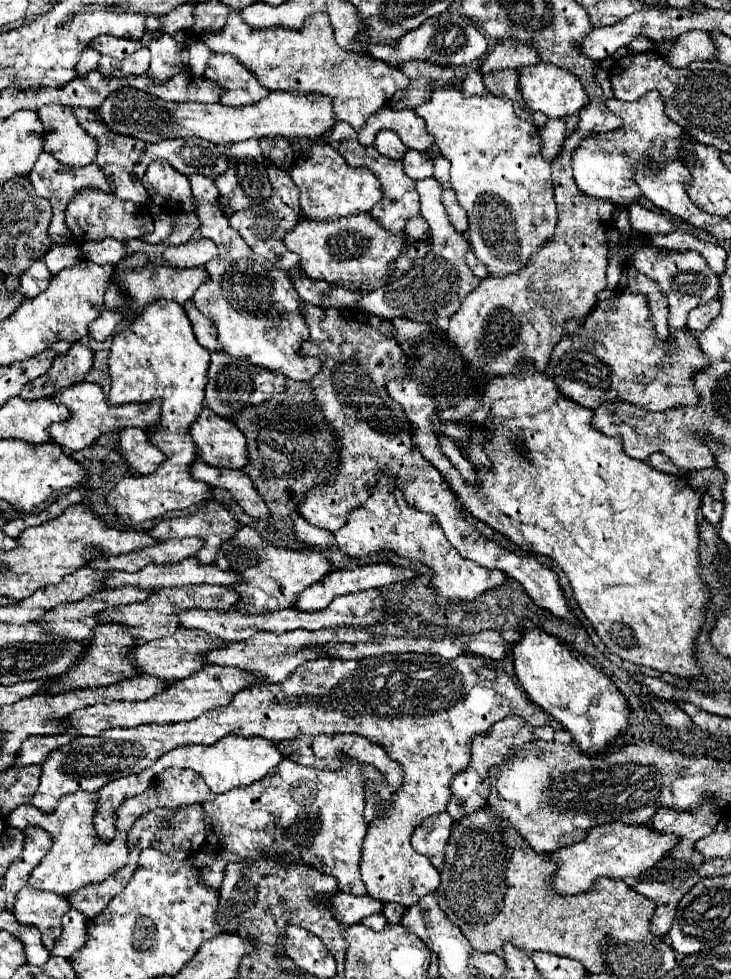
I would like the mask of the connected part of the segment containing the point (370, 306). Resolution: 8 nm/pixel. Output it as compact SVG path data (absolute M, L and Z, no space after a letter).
M429 177L416 181L416 190L420 196L420 215L428 221L432 229L432 249L426 253L424 259L416 261L416 265L398 281L392 285L384 285L372 293L366 293L356 307L382 317L382 319L396 319L396 317L406 317L418 323L434 323L442 317L450 317L460 309L462 299L472 293L478 287L478 277L470 271L466 265L466 246L469 241L462 231L456 231L454 225L450 223L446 209L442 204L442 187L434 178Z

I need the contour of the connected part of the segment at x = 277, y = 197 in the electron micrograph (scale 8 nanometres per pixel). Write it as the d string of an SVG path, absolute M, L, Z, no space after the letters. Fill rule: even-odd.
M266 163L266 165L268 165L268 175L272 179L272 195L268 197L268 201L264 201L256 209L248 209L248 211L240 211L240 213L230 213L228 221L230 221L232 229L236 229L242 235L242 239L250 245L252 251L256 251L258 255L262 255L268 261L272 261L278 269L286 269L288 271L288 269L298 265L300 257L296 257L292 251L288 251L284 247L282 239L284 239L284 235L288 231L292 231L296 227L296 223L300 219L298 217L300 215L300 205L298 205L300 193L296 191L296 185L292 183L288 173L280 171L278 167L274 167L270 163Z

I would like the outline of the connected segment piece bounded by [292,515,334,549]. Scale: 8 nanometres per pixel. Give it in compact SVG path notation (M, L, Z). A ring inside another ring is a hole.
M294 515L292 519L294 519L292 529L294 529L296 539L300 539L300 541L312 545L312 547L322 547L322 549L328 549L328 547L332 545L332 537L334 537L334 535L332 535L330 531L312 527L312 525L310 525L304 517L300 517L300 515Z

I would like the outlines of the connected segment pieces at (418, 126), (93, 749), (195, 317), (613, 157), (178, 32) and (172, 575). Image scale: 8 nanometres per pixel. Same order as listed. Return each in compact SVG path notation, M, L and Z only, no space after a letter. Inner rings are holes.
M384 105L384 109L376 111L364 125L364 129L358 131L358 141L362 145L372 145L376 139L376 133L382 129L392 129L394 133L398 133L398 137L402 137L402 143L408 149L416 149L416 151L428 151L434 141L432 135L426 133L426 125L424 119L420 119L412 109L390 109Z
M382 655L382 657L366 657L358 661L340 661L340 659L318 659L308 661L292 673L284 683L274 685L256 685L252 689L242 689L234 695L228 707L218 707L212 713L206 713L188 723L170 723L170 725L138 725L132 729L124 729L124 739L114 739L98 735L98 737L76 737L72 743L52 751L48 759L42 763L40 785L30 801L36 809L44 813L52 813L56 801L62 795L74 791L98 791L108 781L140 773L148 769L158 757L166 751L172 751L182 745L214 745L222 737L234 733L242 737L264 737L268 741L290 741L300 735L338 735L338 733L354 733L362 735L368 741L374 741L384 747L392 761L398 761L404 769L404 783L396 793L392 793L390 807L380 807L376 819L372 821L368 835L364 839L364 849L360 855L360 873L364 887L370 897L380 901L394 901L402 905L416 903L422 895L434 893L440 885L440 873L428 861L428 857L416 853L410 845L412 831L430 815L442 813L450 799L450 781L456 773L464 771L470 763L470 745L476 735L490 733L492 725L502 721L502 717L516 715L526 719L532 727L546 727L550 719L544 711L540 711L528 697L522 693L516 683L502 671L500 667L490 665L484 657L468 657L460 655L452 661L434 657L434 655ZM478 667L496 669L496 679L488 681L476 673Z
M188 301L188 303L184 305L184 309L186 309L188 319L192 321L192 327L194 327L194 333L196 333L198 343L200 343L204 349L208 349L208 351L220 351L222 345L220 345L220 341L218 341L218 333L216 333L216 327L212 325L212 321L208 321L208 317L204 317L204 315L196 309L196 305L192 305L192 301Z
M650 91L632 103L610 98L606 100L606 105L622 119L623 125L616 133L594 135L582 141L582 145L572 153L574 179L586 195L610 199L614 205L630 207L642 197L640 187L632 181L632 161L638 161L640 157L652 157L652 161L664 161L664 157L684 161L684 157L680 157L680 137L686 133L666 115L664 99L656 91Z
M180 5L180 9L174 9L172 13L160 17L160 29L158 29L158 31L168 33L168 35L174 37L176 41L184 43L184 41L190 37L192 25L194 25L192 7L194 7L194 5Z
M188 557L186 561L180 561L176 565L146 565L140 569L140 573L124 573L114 571L108 573L106 585L110 589L122 587L122 585L134 585L134 587L184 587L184 585L198 585L198 583L210 583L210 585L234 585L234 581L244 581L244 577L238 577L240 573L222 571L216 565L200 565L194 557Z

